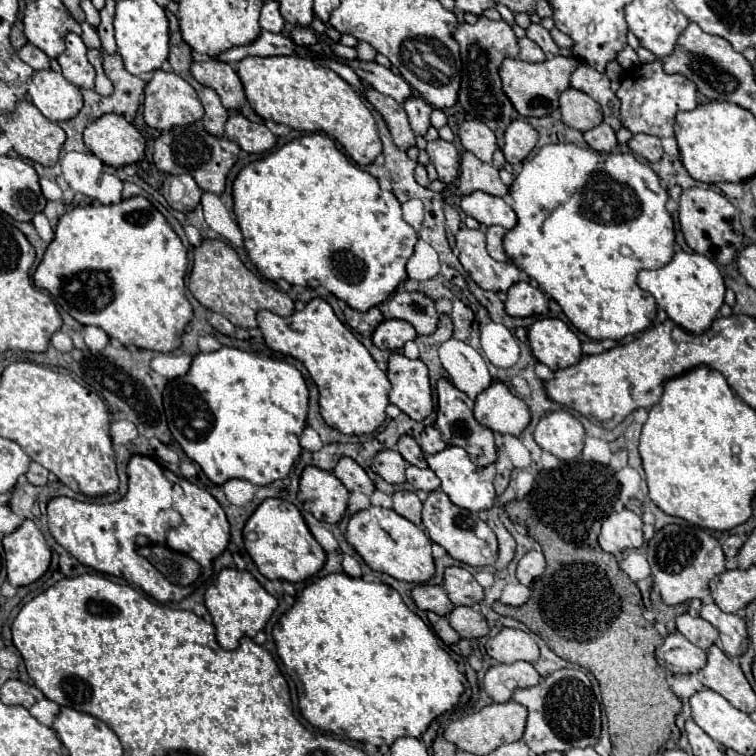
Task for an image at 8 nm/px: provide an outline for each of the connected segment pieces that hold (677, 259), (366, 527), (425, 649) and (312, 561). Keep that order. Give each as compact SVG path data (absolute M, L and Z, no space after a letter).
M676 252L666 266L658 270L642 270L638 274L638 286L656 298L656 304L670 320L694 334L708 330L724 304L724 278L720 270L712 260L694 252Z
M370 506L366 510L356 512L348 522L346 540L364 558L364 562L376 572L384 572L396 580L416 582L416 584L426 582L434 576L430 538L424 534L422 528L402 518L394 510L386 510L382 506Z
M328 574L324 578L314 580L312 584L308 584L300 598L296 600L296 604L280 618L280 622L274 626L272 632L274 640L276 640L276 648L278 648L278 656L282 658L286 672L290 674L290 678L296 684L298 690L298 706L300 706L300 714L314 726L320 728L324 732L330 734L342 734L350 740L356 742L370 742L374 746L390 746L396 738L402 736L412 736L412 738L420 738L426 728L430 726L430 722L434 718L438 718L440 714L452 710L456 706L456 702L460 700L460 696L464 694L464 684L462 684L462 674L458 672L458 664L456 660L440 646L436 634L422 622L422 618L418 614L414 614L400 598L400 594L388 586L388 584L380 584L380 582L364 582L362 578L350 578L346 574Z
M266 498L256 512L248 518L244 532L256 532L258 538L254 542L246 542L246 550L258 566L260 574L270 580L286 580L286 582L304 582L320 572L326 564L326 552L310 534L300 510L280 498Z

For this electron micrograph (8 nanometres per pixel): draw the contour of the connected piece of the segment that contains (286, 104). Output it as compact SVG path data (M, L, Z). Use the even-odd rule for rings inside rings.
M248 56L238 62L238 76L244 84L248 104L260 118L286 124L302 132L324 132L336 138L348 156L360 166L374 162L382 152L372 112L346 80L316 60L300 56Z

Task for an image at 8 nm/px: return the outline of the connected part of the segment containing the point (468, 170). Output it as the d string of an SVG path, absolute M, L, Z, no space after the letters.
M470 152L462 154L458 186L460 186L462 194L472 194L476 190L482 190L486 194L500 196L500 198L508 194L508 188L504 186L504 182L498 176L498 168L474 158L474 154L470 154Z

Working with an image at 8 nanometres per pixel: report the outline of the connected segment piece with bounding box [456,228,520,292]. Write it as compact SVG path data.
M462 228L456 234L459 261L470 278L484 290L506 292L520 280L520 270L508 262L496 262L486 252L486 236L480 230Z

